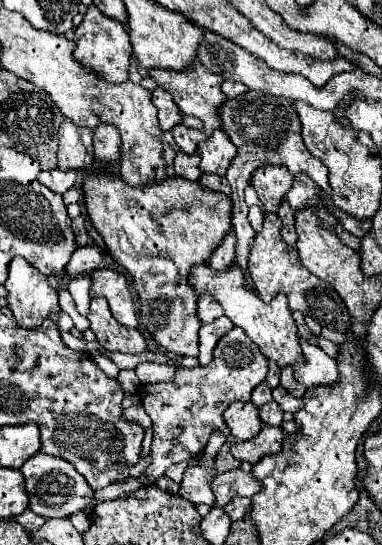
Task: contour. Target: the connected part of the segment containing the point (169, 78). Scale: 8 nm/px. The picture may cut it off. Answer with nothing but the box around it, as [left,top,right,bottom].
[148,63,226,135]

